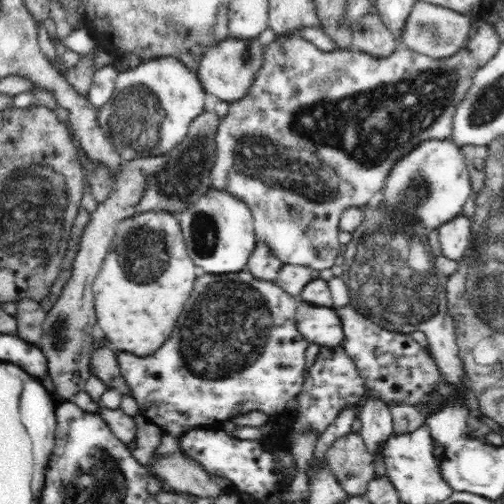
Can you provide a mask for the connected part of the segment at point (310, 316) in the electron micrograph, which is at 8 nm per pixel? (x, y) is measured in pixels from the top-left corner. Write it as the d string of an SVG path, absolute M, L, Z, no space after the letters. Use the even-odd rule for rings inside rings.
M299 300L295 317L298 331L310 343L316 342L321 347L343 344L342 323L333 307L315 306L305 300Z

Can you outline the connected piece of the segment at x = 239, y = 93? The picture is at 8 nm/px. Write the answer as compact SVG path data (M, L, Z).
M229 36L226 40L208 48L199 61L197 76L211 101L219 99L231 103L240 100L246 96L251 84L254 84L255 76L262 70L266 46L263 46L260 40L254 40L252 48L249 39L240 39L241 44L238 41L235 36Z

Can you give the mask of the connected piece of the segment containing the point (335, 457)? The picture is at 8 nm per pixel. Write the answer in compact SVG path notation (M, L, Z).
M353 431L347 435L337 438L327 450L327 464L337 477L342 488L352 497L364 494L368 483L374 479L374 463L372 455L366 450L363 438Z

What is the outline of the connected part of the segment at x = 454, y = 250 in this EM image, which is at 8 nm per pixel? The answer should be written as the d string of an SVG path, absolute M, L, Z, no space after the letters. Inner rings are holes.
M460 214L446 224L437 228L442 255L459 261L471 245L472 221Z

